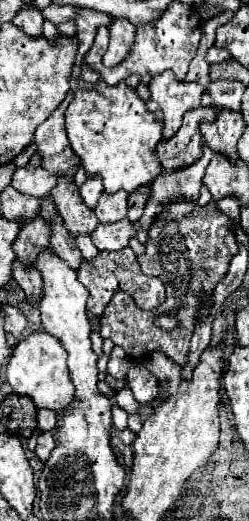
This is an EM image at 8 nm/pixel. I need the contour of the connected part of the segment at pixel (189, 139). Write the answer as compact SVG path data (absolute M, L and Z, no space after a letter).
M198 107L184 115L182 127L172 139L162 139L156 145L156 157L164 169L178 169L194 163L202 155L202 137L198 131L200 121L212 121L212 107Z

